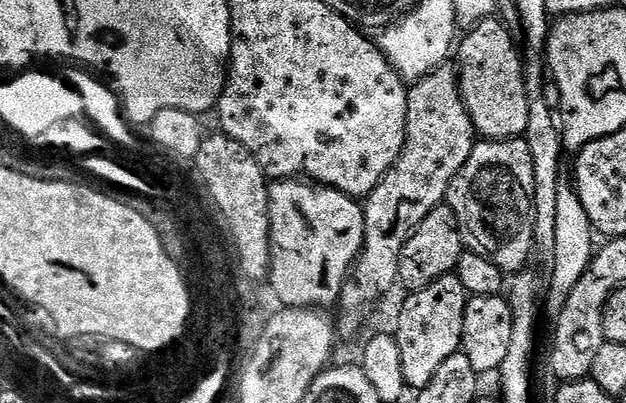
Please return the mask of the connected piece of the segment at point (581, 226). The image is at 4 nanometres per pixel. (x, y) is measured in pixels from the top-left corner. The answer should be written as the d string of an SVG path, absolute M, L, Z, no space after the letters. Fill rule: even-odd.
M561 175L558 179L558 207L555 211L555 251L554 273L548 283L548 298L543 298L542 305L548 308L549 318L560 316L562 307L566 307L566 299L570 299L570 291L578 287L578 279L586 275L586 267L590 267L598 248L598 237L590 223L590 215L586 215L586 207L582 207L582 199L578 195L573 178Z

